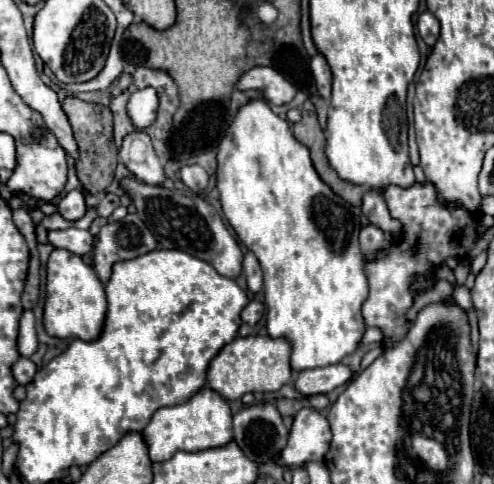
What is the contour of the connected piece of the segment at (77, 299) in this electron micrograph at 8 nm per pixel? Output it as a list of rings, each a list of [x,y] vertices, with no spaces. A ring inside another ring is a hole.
[[[54,250],[48,258],[46,266],[48,278],[46,278],[46,302],[44,302],[44,328],[50,336],[64,338],[64,340],[86,340],[92,342],[100,336],[100,330],[104,326],[104,314],[106,314],[106,294],[104,284],[100,282],[98,274],[92,266],[88,266],[80,256],[68,252],[68,250]]]

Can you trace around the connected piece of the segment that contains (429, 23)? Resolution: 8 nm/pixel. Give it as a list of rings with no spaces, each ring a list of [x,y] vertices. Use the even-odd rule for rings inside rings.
[[[424,12],[418,18],[418,32],[428,46],[434,46],[440,36],[440,22],[430,12]]]

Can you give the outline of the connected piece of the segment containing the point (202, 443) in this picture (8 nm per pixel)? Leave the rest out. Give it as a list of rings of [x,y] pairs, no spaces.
[[[212,388],[200,390],[200,394],[192,396],[184,404],[166,406],[156,410],[150,424],[142,430],[142,436],[148,444],[150,460],[152,462],[164,462],[174,452],[200,452],[208,448],[226,446],[232,440],[232,412],[226,400]]]

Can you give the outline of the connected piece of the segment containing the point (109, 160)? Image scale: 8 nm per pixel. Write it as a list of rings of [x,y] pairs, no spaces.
[[[66,98],[62,102],[62,108],[72,124],[74,138],[78,144],[78,160],[76,160],[76,174],[78,180],[82,182],[84,190],[90,194],[104,192],[112,180],[114,180],[114,170],[118,164],[118,148],[112,138],[112,114],[106,106],[100,104],[90,104],[78,98]]]

